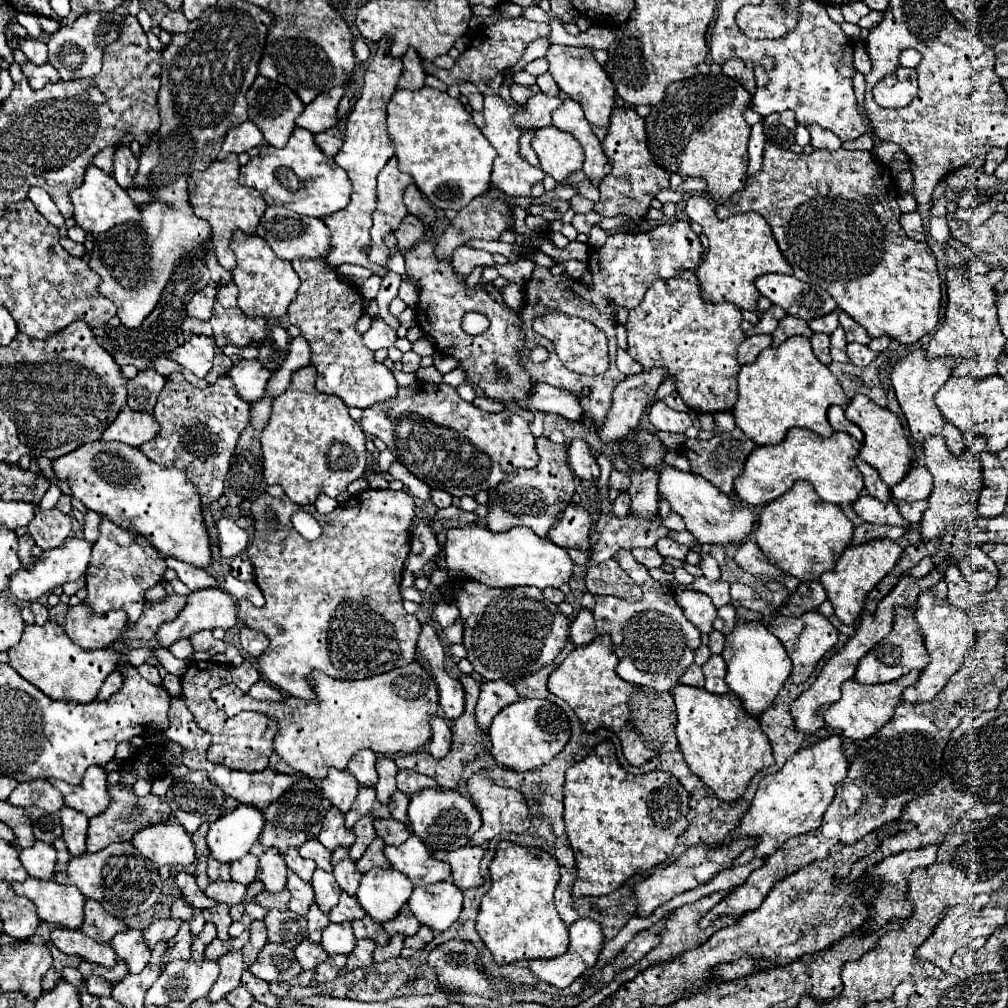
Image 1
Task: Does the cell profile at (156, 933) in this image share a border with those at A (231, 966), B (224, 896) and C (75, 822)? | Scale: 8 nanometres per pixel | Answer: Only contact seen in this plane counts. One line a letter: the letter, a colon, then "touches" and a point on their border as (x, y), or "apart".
A: apart
B: apart
C: apart

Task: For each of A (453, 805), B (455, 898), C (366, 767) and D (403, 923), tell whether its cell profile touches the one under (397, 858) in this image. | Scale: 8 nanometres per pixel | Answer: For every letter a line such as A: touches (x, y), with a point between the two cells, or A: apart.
A: touches (422, 842)
B: touches (432, 882)
C: apart
D: apart

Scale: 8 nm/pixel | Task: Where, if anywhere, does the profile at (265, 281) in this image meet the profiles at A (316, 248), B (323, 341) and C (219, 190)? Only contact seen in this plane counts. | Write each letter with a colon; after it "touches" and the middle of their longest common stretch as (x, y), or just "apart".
A: touches (272, 249)
B: touches (296, 291)
C: touches (232, 248)

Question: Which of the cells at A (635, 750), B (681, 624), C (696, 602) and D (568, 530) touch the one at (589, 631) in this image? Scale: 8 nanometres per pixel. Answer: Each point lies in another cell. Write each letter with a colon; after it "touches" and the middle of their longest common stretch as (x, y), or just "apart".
A: touches (587, 643)
B: touches (594, 622)
C: apart
D: apart

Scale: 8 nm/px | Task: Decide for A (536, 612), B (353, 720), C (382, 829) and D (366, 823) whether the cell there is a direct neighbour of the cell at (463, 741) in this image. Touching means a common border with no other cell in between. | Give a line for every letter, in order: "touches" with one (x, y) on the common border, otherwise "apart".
A: touches (479, 677)
B: touches (407, 752)
C: apart
D: apart

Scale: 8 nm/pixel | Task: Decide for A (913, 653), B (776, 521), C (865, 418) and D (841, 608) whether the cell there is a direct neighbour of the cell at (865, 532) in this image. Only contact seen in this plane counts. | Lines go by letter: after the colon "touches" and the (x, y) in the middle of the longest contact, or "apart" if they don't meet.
A: apart
B: touches (852, 535)
C: apart
D: touches (874, 538)

